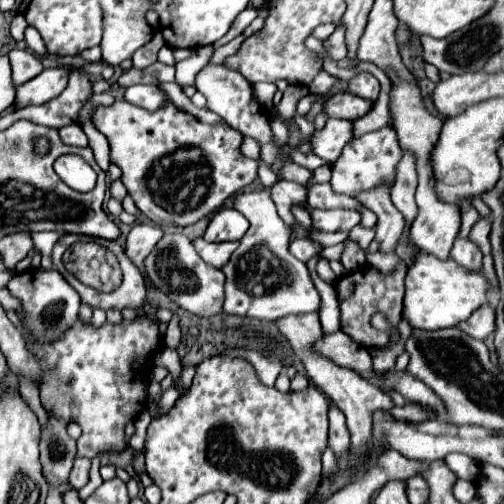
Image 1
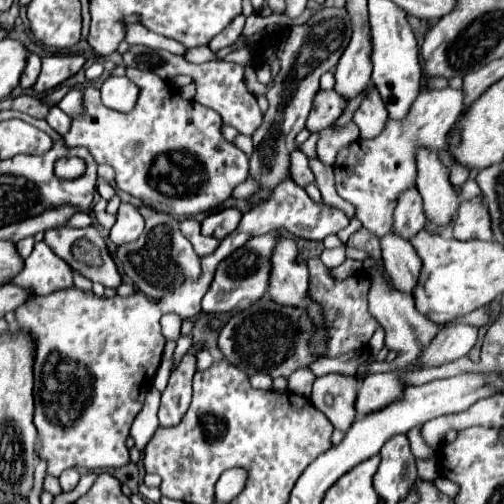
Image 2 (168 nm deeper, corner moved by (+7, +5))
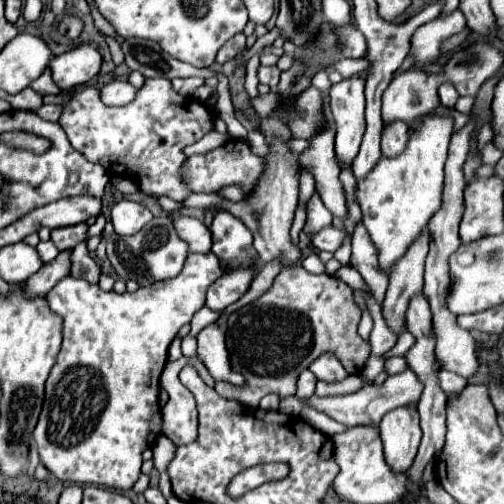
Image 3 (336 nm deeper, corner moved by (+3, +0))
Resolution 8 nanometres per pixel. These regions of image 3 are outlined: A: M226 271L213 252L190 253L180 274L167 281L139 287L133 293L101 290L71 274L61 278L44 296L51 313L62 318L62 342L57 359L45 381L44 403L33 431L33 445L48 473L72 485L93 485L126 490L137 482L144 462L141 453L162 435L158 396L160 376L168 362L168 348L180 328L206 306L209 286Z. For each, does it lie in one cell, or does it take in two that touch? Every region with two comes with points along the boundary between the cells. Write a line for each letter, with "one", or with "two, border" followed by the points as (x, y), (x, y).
A: one

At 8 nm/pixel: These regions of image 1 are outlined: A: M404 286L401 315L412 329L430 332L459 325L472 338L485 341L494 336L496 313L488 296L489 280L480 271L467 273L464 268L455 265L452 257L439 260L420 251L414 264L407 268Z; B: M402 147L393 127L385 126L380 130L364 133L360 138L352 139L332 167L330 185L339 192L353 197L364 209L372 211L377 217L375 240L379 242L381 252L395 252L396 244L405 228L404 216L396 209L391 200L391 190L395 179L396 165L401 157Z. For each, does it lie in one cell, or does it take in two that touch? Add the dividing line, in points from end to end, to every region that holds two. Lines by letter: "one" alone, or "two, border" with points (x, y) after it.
A: two, border (490, 302), (481, 304), (459, 325)
B: two, border (392, 181), (387, 180), (360, 190), (353, 197)

